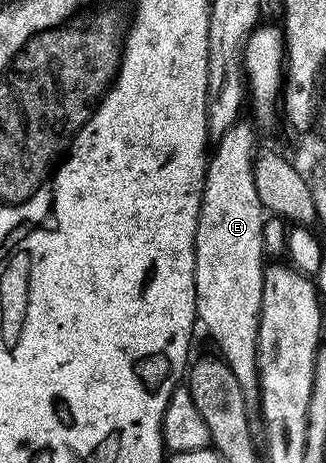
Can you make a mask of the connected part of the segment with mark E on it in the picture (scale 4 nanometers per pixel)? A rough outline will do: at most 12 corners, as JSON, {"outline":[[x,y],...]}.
{"outline":[[246,119],[217,140],[195,233],[197,320],[260,403],[266,213]]}

